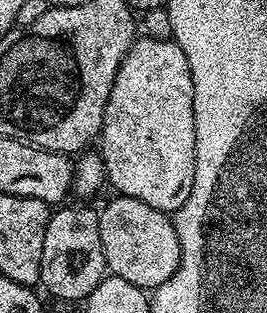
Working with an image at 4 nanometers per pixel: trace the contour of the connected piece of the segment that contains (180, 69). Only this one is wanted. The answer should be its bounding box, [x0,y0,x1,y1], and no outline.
[100,36,196,215]

